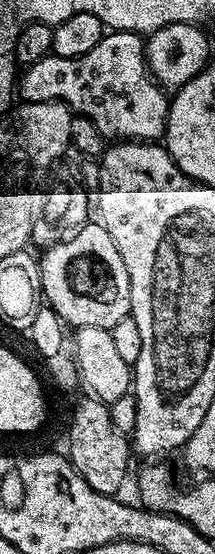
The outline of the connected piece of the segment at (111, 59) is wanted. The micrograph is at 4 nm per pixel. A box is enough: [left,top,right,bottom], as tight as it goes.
[18,30,169,143]

